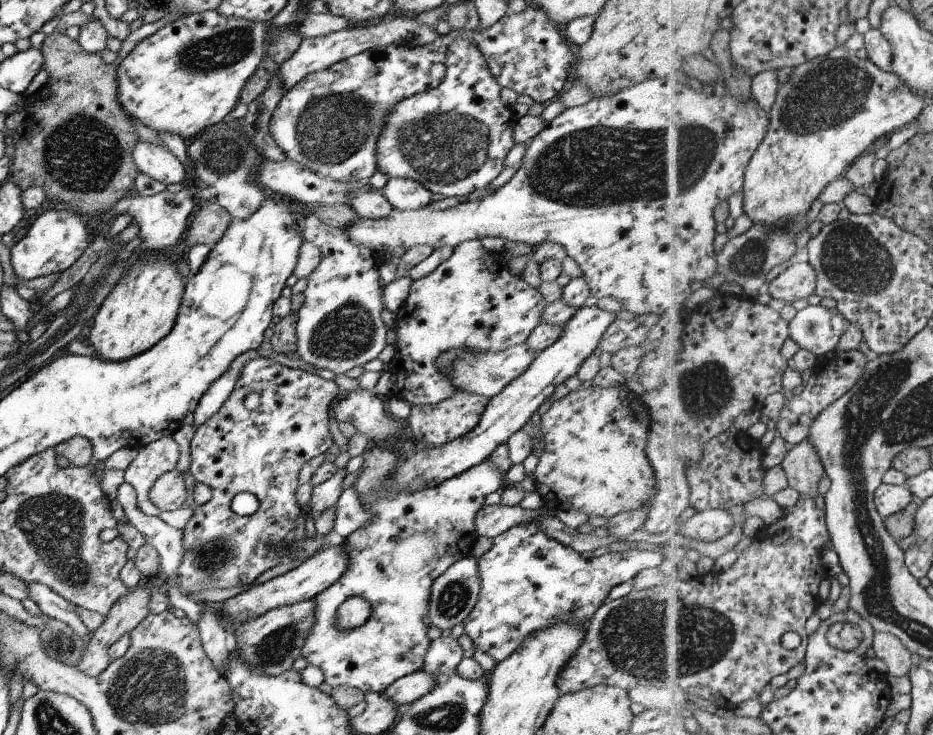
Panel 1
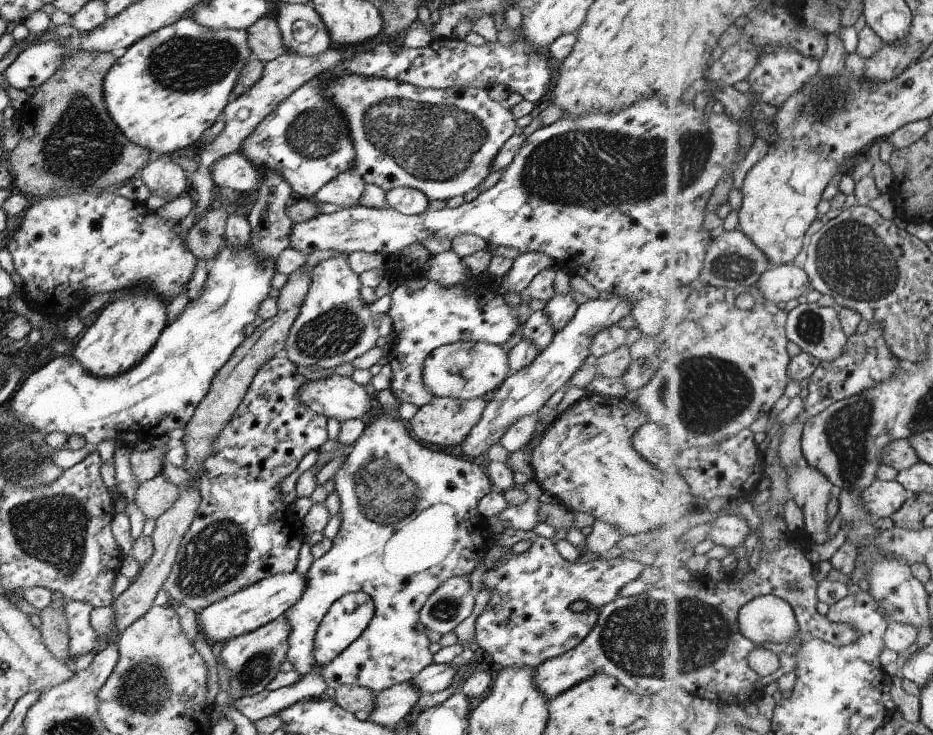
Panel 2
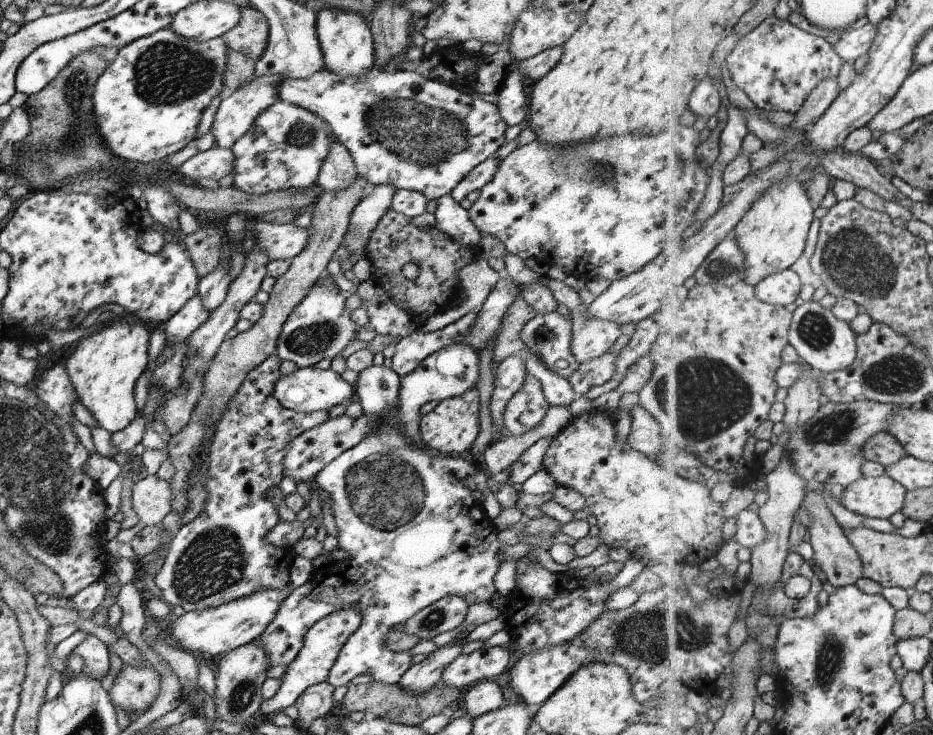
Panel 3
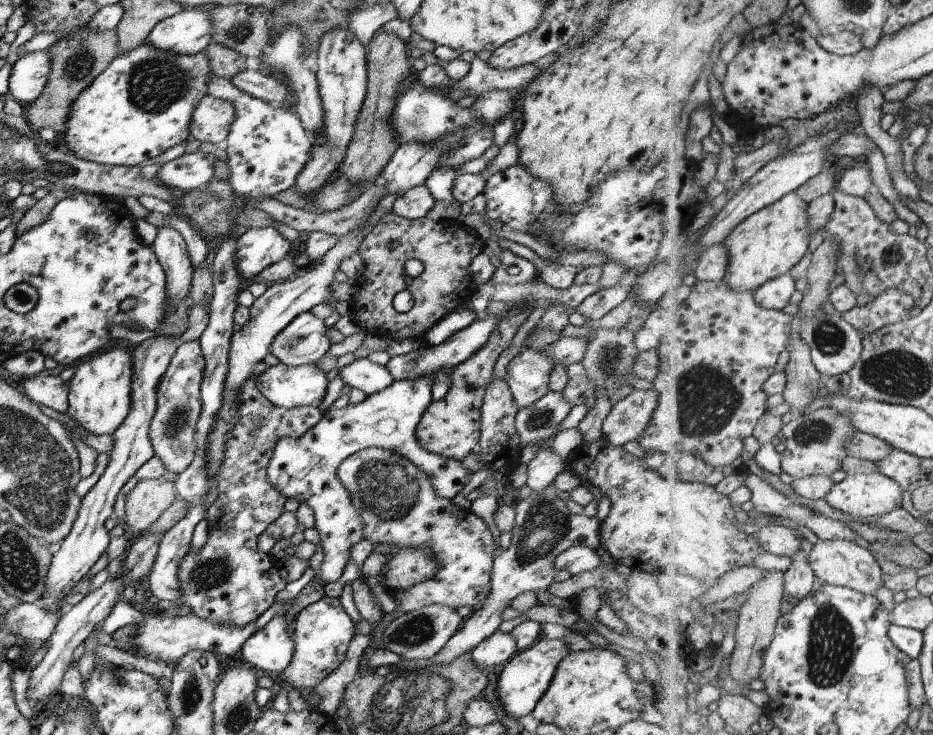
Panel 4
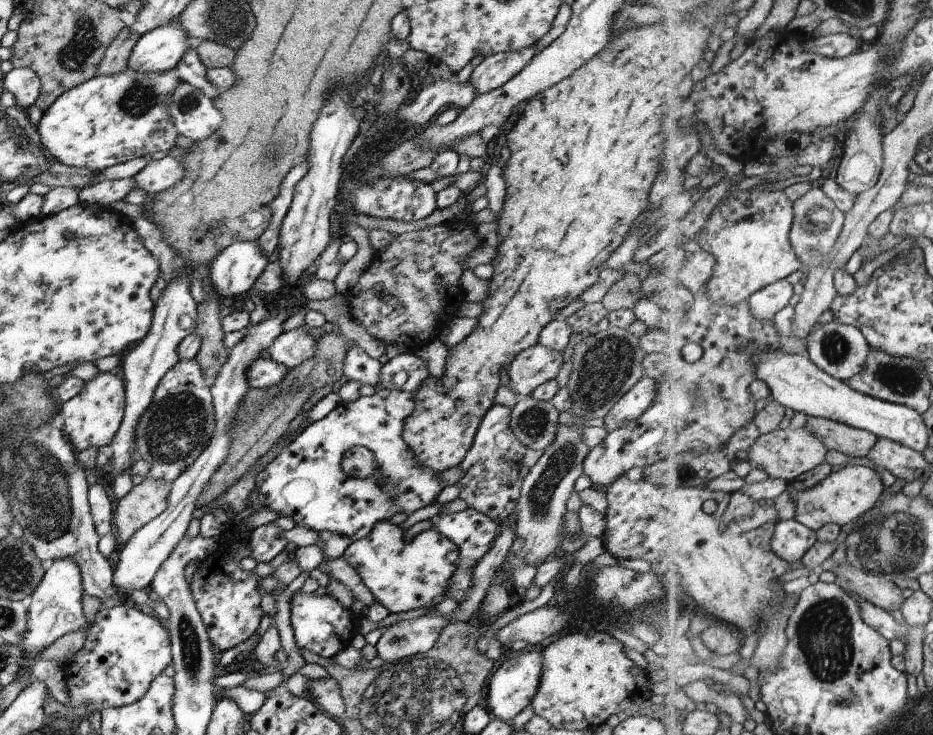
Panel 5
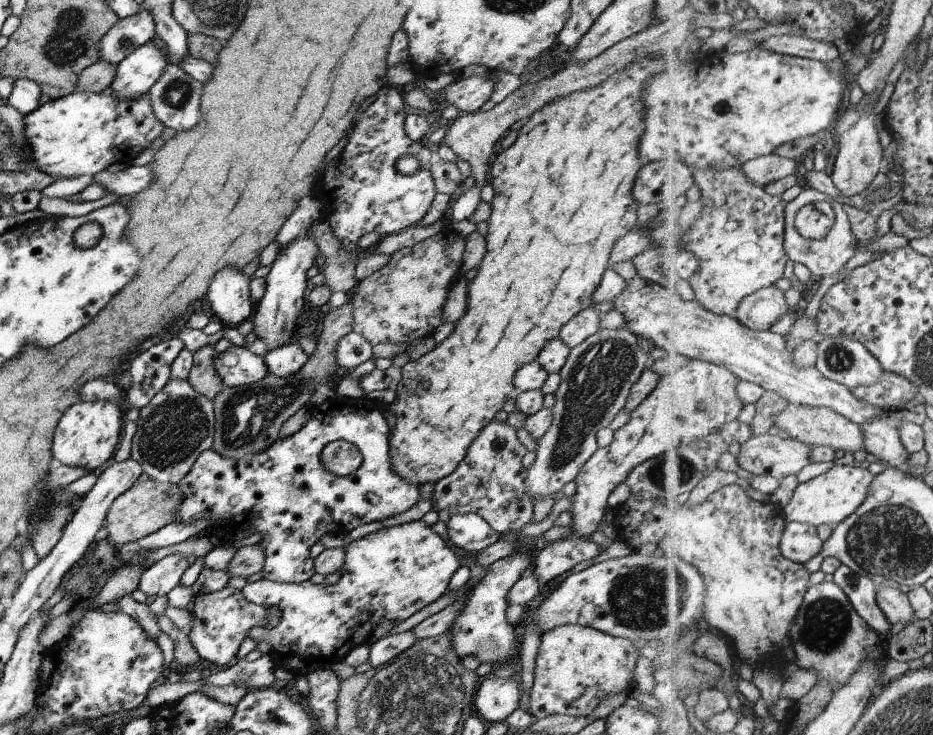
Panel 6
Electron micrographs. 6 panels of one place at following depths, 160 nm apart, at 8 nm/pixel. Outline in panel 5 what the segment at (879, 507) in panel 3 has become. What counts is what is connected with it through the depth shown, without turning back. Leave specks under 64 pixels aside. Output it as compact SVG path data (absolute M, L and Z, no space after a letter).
M847 466L833 472L827 480L807 492L791 490L792 498L797 506L796 520L812 530L819 531L830 523L850 524L873 510L877 502L882 499L886 487L881 476L873 468L868 467Z

